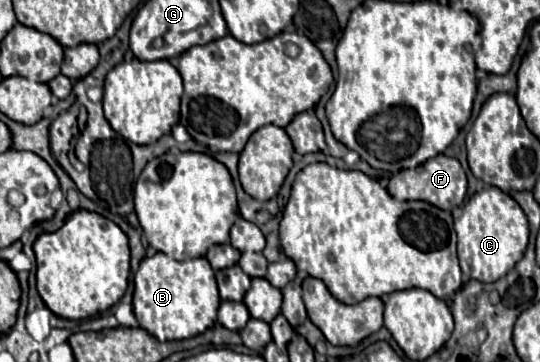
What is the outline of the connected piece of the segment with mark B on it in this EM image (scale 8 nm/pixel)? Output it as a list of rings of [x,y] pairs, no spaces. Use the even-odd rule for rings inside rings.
[[[165,253],[145,257],[135,273],[133,309],[139,327],[159,341],[179,341],[203,333],[213,327],[219,309],[219,291],[211,263],[205,257],[175,261]]]

